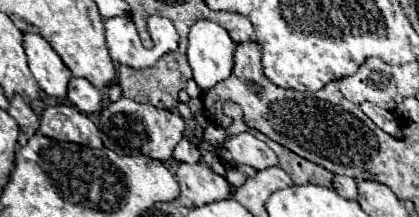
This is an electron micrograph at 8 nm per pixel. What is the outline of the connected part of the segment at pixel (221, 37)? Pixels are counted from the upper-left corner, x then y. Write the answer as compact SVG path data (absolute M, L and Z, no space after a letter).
M196 21L188 33L188 63L194 71L194 81L208 91L216 83L230 77L234 67L236 43L228 31L214 21Z

